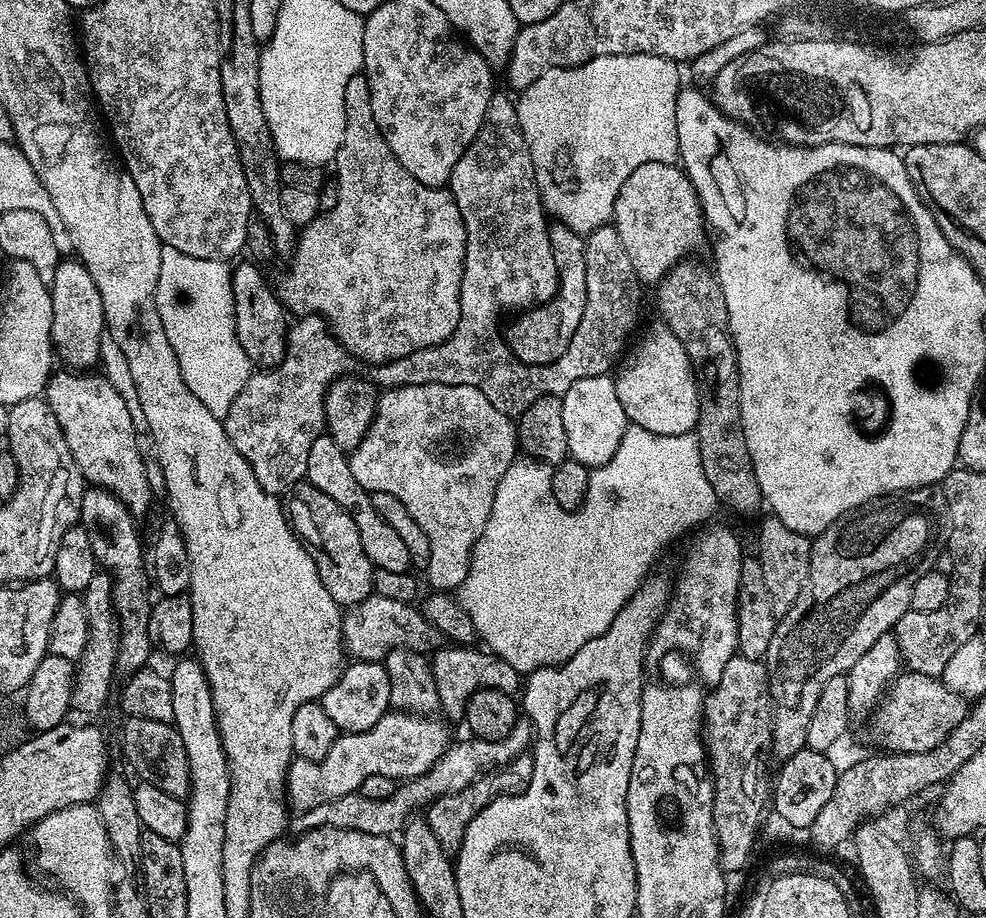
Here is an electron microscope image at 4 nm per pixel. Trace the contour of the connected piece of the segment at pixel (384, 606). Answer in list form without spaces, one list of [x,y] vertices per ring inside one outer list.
[[[378,595],[366,597],[362,602],[351,605],[342,616],[342,639],[344,642],[344,651],[353,661],[374,660],[383,661],[386,654],[395,648],[405,648],[415,652],[431,654],[438,648],[445,647],[444,636],[429,620],[424,619],[424,613],[420,611],[415,603],[393,602],[390,598],[382,598]]]

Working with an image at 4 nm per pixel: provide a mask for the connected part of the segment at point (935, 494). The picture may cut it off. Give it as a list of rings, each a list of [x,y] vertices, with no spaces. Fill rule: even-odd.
[[[939,487],[913,488],[911,492],[901,492],[885,499],[876,507],[834,521],[811,541],[807,584],[793,608],[779,617],[774,638],[770,638],[766,667],[774,705],[772,755],[777,761],[788,760],[806,747],[806,730],[810,726],[818,694],[822,694],[826,682],[849,672],[854,662],[858,662],[858,658],[862,658],[862,654],[866,654],[878,638],[889,635],[895,629],[898,618],[911,609],[910,594],[920,573],[933,571],[937,567],[936,559],[945,555],[948,511],[946,498]]]

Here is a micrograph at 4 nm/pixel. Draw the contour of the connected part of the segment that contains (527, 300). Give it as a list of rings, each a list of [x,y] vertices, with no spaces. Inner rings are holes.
[[[500,90],[493,91],[492,97],[490,98],[490,106],[486,106],[484,125],[478,130],[478,134],[474,138],[472,145],[466,150],[466,154],[462,154],[462,158],[458,158],[458,166],[454,166],[452,177],[448,180],[446,185],[448,191],[452,193],[454,202],[458,202],[458,214],[462,214],[462,222],[464,223],[464,229],[468,235],[468,241],[466,242],[466,257],[473,259],[474,256],[477,256],[477,260],[469,259],[464,265],[464,277],[462,278],[462,286],[460,287],[460,298],[461,301],[464,301],[460,306],[460,325],[452,331],[452,336],[443,340],[441,344],[423,348],[414,354],[406,354],[406,358],[391,360],[389,364],[379,365],[379,367],[375,369],[376,376],[374,375],[374,380],[381,389],[401,388],[407,384],[449,384],[450,386],[474,386],[478,390],[482,390],[482,394],[488,396],[488,380],[500,380],[500,388],[504,388],[504,351],[506,351],[508,346],[505,337],[502,335],[501,329],[499,332],[498,329],[492,328],[496,324],[496,315],[500,312],[500,304],[512,304],[520,296],[520,300],[524,303],[524,306],[536,306],[541,302],[551,300],[556,294],[556,287],[559,284],[559,276],[556,273],[554,256],[550,250],[550,236],[548,234],[550,220],[544,211],[544,204],[540,201],[540,191],[536,185],[534,166],[532,165],[528,147],[524,141],[524,135],[520,129],[520,123],[518,122],[516,100],[513,99],[513,97],[508,97],[507,94],[509,95],[509,93],[507,91],[504,92],[500,92]],[[520,256],[524,256],[524,269],[520,272],[520,280],[524,284],[512,284],[516,280],[515,264],[519,262]]]

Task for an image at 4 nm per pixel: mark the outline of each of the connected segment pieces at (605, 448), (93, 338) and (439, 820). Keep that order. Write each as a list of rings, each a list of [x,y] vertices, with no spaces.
[[[608,374],[594,378],[578,378],[578,382],[574,382],[574,386],[564,392],[560,401],[568,456],[582,462],[590,470],[610,462],[614,450],[618,450],[618,442],[622,442],[622,434],[630,423],[626,410],[622,410],[622,402],[618,402],[615,379]]]
[[[61,259],[54,270],[52,294],[52,346],[61,365],[72,370],[92,370],[100,364],[100,339],[106,334],[102,294],[79,259]]]
[[[531,755],[516,756],[504,767],[497,768],[489,772],[487,776],[478,778],[473,784],[466,786],[464,790],[458,790],[454,794],[446,794],[442,798],[432,801],[427,805],[426,819],[430,830],[434,830],[434,838],[438,838],[438,846],[442,846],[442,850],[449,854],[459,852],[466,826],[470,826],[473,818],[491,800],[496,800],[500,796],[510,796],[514,792],[523,792],[533,774],[534,766]]]

